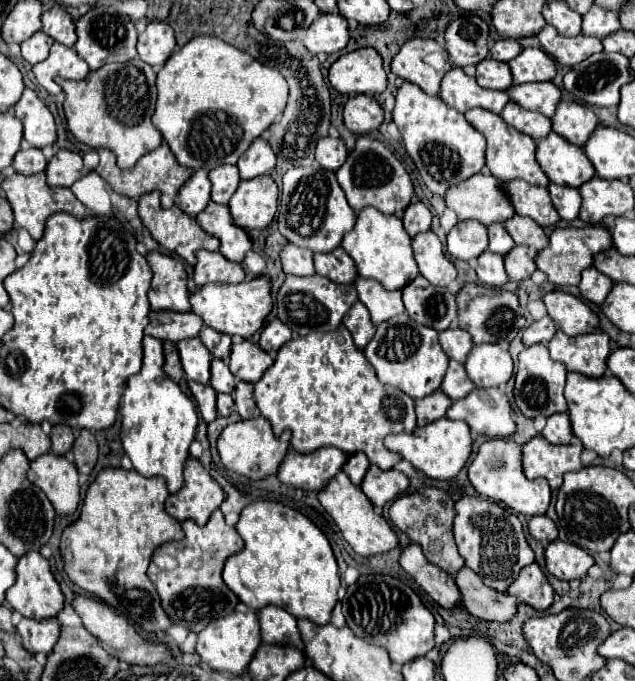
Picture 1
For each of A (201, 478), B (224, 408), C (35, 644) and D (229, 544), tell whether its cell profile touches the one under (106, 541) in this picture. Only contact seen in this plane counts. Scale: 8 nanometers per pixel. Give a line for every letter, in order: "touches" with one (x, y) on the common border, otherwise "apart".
A: touches (169, 513)
B: apart
C: apart
D: touches (152, 581)

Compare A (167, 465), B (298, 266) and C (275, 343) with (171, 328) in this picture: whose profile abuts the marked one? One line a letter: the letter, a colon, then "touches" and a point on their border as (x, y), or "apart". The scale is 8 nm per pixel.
A: touches (154, 336)
B: apart
C: apart

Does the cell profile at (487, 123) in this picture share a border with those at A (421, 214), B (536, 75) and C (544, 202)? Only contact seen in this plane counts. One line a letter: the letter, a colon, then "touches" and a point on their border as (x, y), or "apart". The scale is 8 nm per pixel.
A: apart
B: apart
C: touches (527, 182)

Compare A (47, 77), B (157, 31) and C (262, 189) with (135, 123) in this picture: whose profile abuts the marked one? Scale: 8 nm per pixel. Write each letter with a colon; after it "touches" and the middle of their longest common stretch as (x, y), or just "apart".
A: touches (68, 79)
B: touches (146, 62)
C: apart

